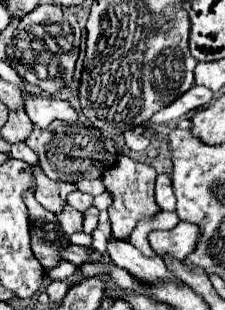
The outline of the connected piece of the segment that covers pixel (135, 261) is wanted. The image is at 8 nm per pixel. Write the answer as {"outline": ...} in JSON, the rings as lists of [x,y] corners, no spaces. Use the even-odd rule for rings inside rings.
{"outline":[[[111,239],[107,243],[107,253],[115,265],[127,269],[131,275],[135,275],[145,283],[163,283],[163,279],[173,279],[181,283],[171,271],[167,271],[161,257],[153,257],[153,259],[145,257],[139,249],[135,249],[125,239]]]}

